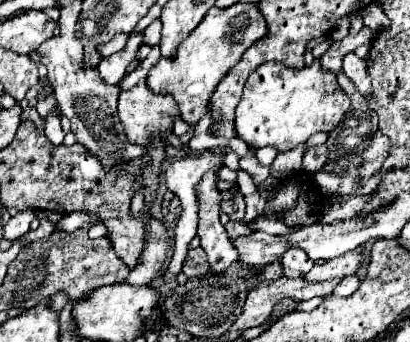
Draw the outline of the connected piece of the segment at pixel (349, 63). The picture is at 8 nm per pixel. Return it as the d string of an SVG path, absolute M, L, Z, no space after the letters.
M354 52L346 54L344 56L344 66L342 66L342 72L354 82L356 90L360 94L370 94L372 86L370 86L370 78L366 74L366 62L362 58L358 58Z

